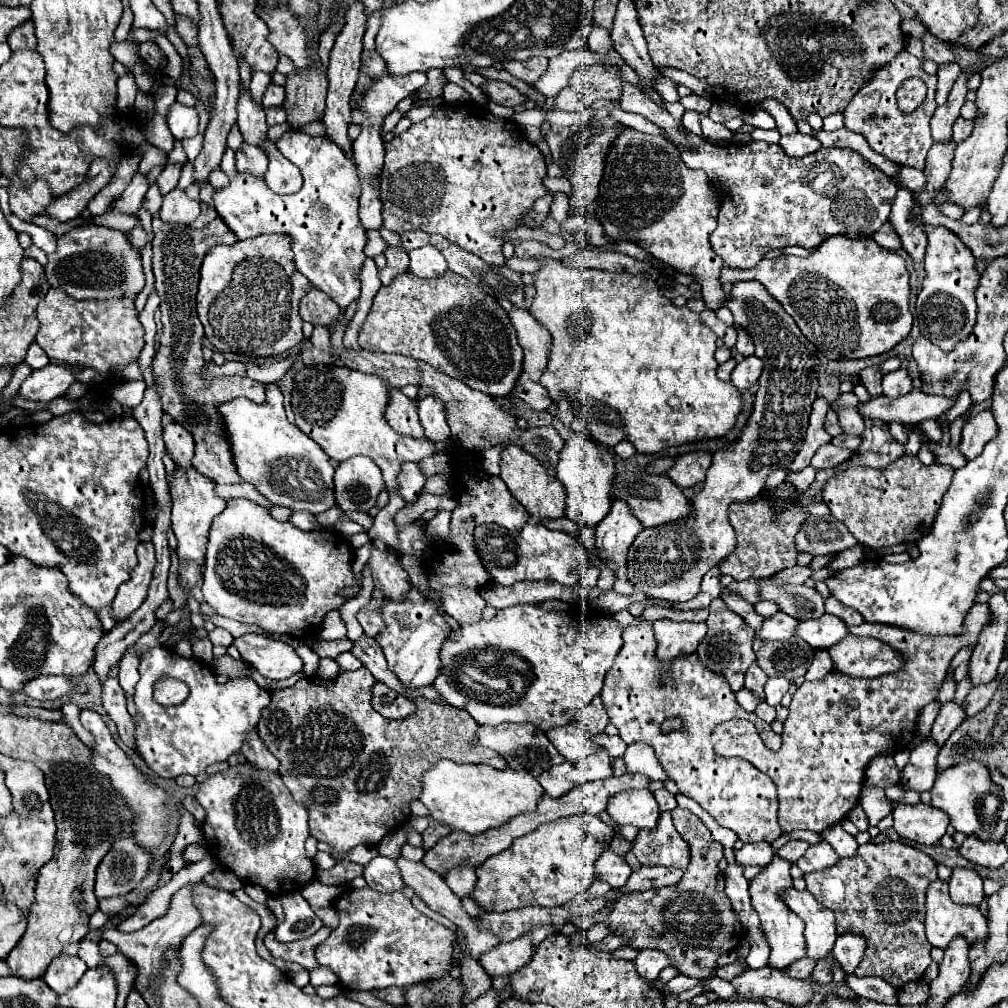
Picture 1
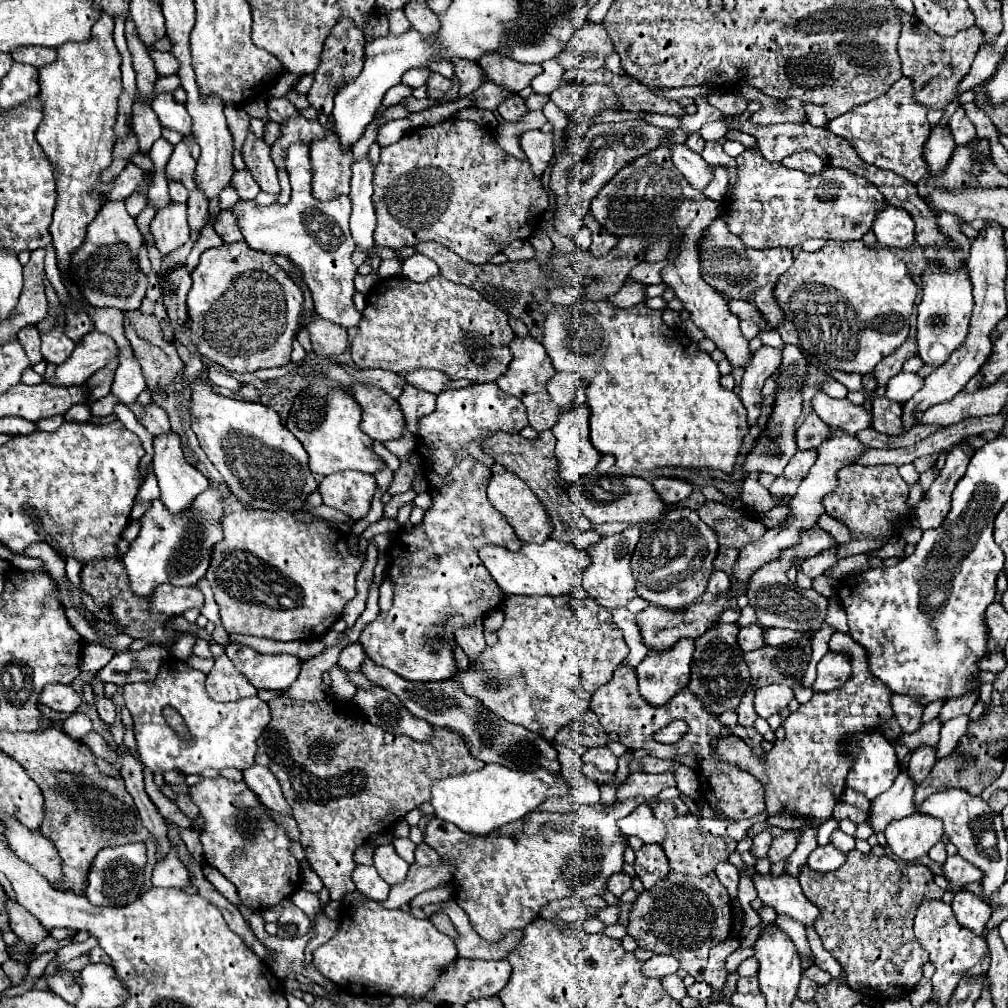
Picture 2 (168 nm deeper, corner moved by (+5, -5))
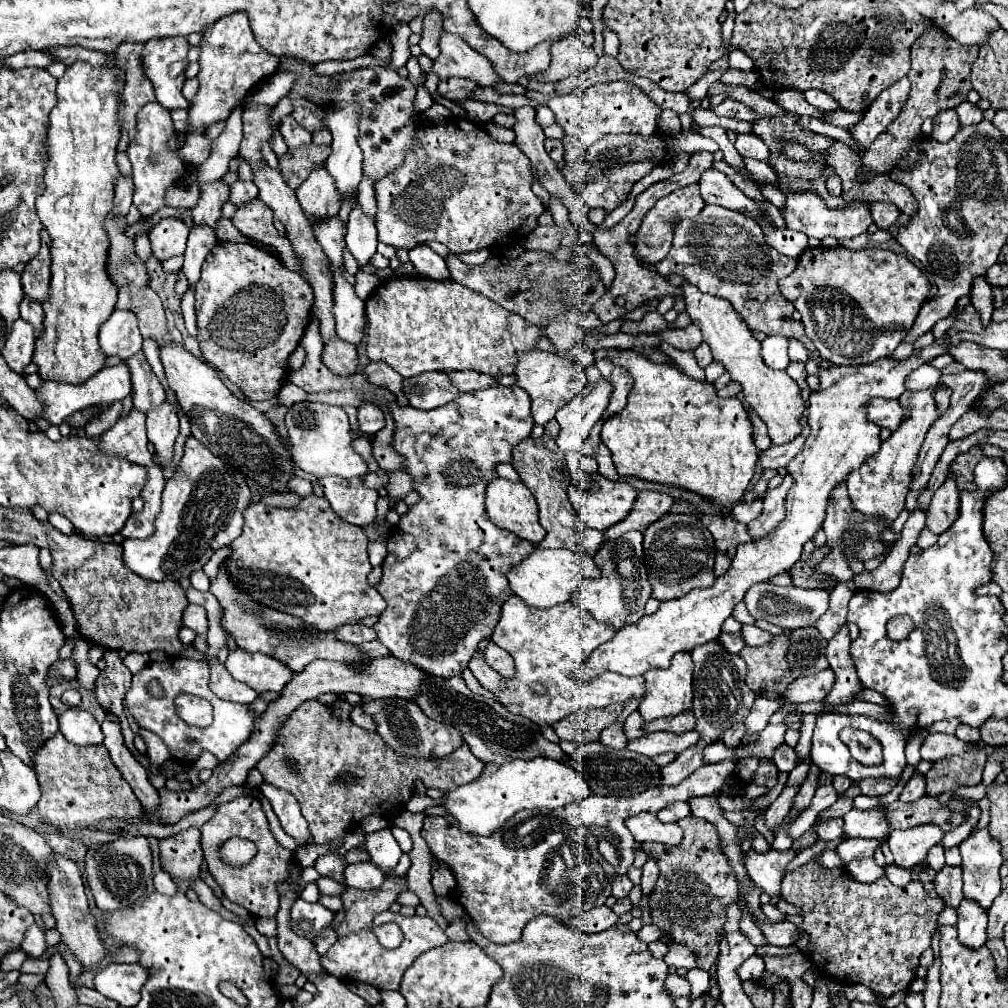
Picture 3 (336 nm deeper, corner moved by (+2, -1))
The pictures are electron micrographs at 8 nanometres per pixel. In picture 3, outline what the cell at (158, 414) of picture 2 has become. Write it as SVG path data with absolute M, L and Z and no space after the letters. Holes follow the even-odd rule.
M142 352L128 358L128 368L130 368L130 376L132 376L134 408L146 414L148 410L152 410L156 406L162 406L164 400L166 400L164 388L160 386L158 378L154 376L154 372L152 372L152 368L146 362Z

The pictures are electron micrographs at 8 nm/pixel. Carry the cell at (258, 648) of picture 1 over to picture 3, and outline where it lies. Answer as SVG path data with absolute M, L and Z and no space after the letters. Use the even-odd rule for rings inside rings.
M242 648L230 652L226 668L236 680L250 684L250 688L254 688L258 694L266 690L280 692L294 676L294 672L284 662L266 654L250 654Z

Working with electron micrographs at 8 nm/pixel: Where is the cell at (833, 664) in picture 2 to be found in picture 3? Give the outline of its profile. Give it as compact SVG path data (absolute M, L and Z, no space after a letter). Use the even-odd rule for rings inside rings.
M826 668L814 676L804 676L802 680L794 680L794 684L788 686L786 702L822 702L834 682L836 676L832 668Z

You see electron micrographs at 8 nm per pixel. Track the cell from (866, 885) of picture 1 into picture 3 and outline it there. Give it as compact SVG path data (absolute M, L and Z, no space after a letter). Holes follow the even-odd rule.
M810 860L784 876L782 898L804 910L804 930L810 934L808 956L818 966L818 972L830 974L830 978L834 976L844 984L864 984L880 996L908 990L910 982L916 978L918 958L926 948L930 948L932 934L938 926L938 914L944 908L944 900L938 898L932 882L912 878L904 888L900 888L882 876L868 884L854 880L844 866L828 870L816 860Z

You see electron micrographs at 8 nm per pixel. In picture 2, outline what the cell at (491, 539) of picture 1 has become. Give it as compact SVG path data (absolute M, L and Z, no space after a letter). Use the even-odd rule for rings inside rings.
M547 540L543 544L525 542L519 552L509 552L501 546L483 546L479 558L485 568L499 584L505 594L525 594L525 596L563 596L569 594L579 582L583 570L589 566L587 552L577 550L575 544Z

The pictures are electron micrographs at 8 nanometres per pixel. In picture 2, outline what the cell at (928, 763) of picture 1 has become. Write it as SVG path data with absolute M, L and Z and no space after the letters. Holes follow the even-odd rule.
M901 772L897 776L895 784L887 792L883 792L875 800L871 800L869 824L875 834L885 832L885 828L891 820L899 820L899 818L915 812L913 792L915 792L915 782L909 778L907 772Z

